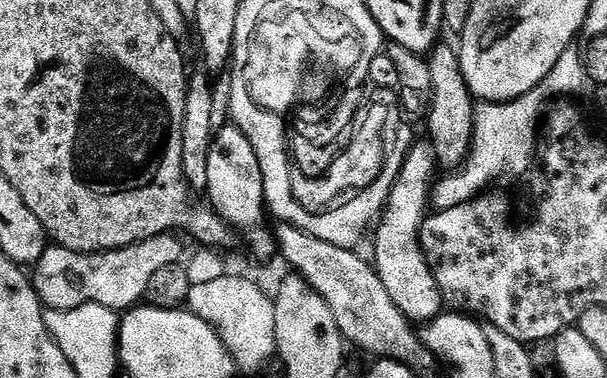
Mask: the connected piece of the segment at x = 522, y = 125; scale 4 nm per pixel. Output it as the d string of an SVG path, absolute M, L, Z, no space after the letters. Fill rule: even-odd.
M570 48L563 52L563 56L551 68L551 72L546 78L537 85L534 90L527 92L522 98L516 98L513 102L481 102L473 111L473 148L469 151L469 156L464 166L453 176L450 182L438 181L431 190L431 206L437 212L443 212L447 208L455 208L459 204L469 202L477 197L490 184L496 180L500 174L518 174L524 175L530 169L531 163L535 158L535 147L539 142L539 119L546 109L550 100L558 99L560 96L573 96L576 90L581 90L587 86L587 75L585 72L585 63L580 53L576 54L576 49Z

